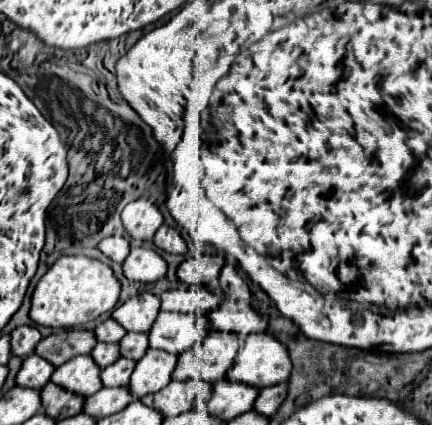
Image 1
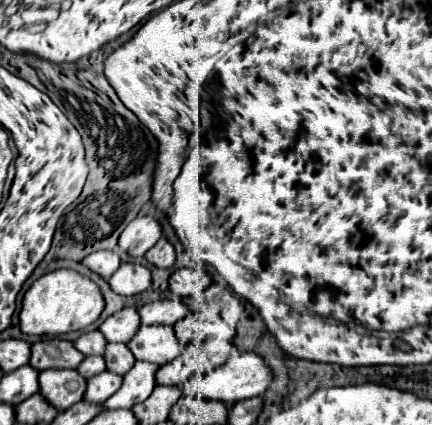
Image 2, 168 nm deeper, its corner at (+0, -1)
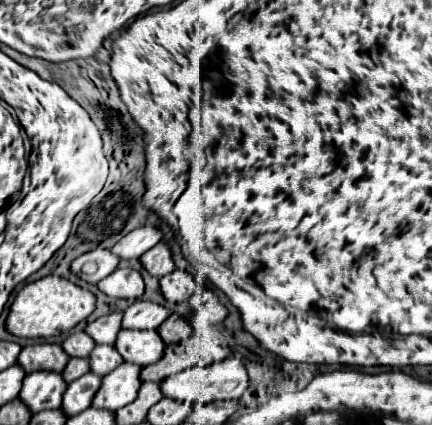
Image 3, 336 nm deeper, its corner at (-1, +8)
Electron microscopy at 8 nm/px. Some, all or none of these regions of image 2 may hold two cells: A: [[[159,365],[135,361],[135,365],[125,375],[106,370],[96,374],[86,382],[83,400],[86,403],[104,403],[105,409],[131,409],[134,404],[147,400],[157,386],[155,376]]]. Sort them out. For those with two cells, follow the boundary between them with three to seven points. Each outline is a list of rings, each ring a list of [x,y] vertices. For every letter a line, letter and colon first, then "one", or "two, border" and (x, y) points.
A: two, border (123, 375), (119, 386), (104, 403)

